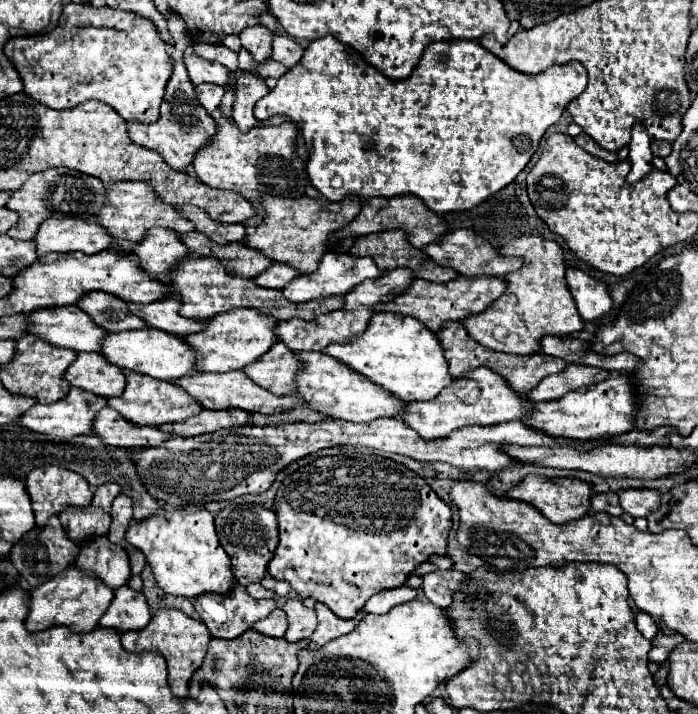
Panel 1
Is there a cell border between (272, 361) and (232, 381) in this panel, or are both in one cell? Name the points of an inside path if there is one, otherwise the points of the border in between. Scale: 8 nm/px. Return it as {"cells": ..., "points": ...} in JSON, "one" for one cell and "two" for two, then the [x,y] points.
{"cells":"two","points":[[242,370],[248,379],[251,379],[256,385],[259,385],[266,391],[270,391],[274,395],[287,397],[295,394]]}

